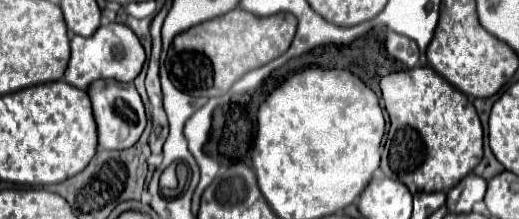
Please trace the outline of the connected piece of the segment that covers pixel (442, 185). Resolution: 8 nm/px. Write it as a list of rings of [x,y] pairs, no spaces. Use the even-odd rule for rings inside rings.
[[[413,67],[389,73],[379,81],[381,97],[389,113],[391,125],[381,155],[381,169],[387,177],[407,185],[411,193],[417,191],[449,191],[455,187],[483,157],[483,129],[473,103],[465,93],[455,89],[447,79],[439,77],[431,67]]]

